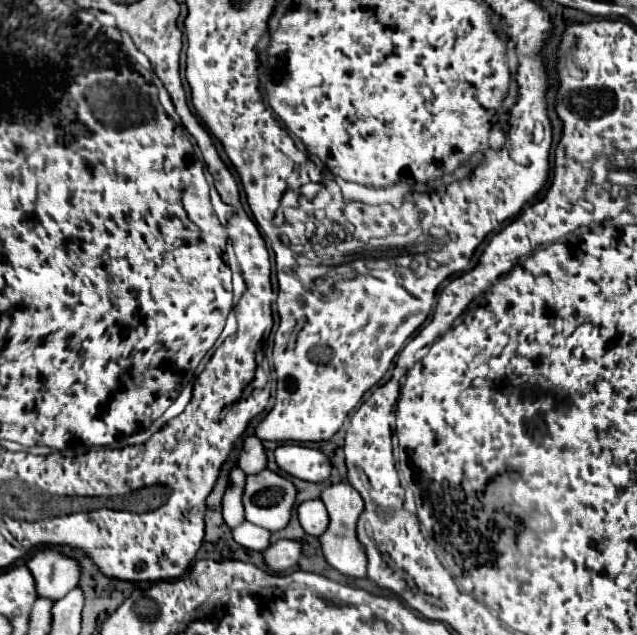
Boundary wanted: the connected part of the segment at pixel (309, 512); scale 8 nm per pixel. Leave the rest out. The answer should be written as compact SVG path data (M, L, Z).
M314 499L314 501L304 501L298 509L298 521L302 525L302 529L308 535L320 537L322 529L326 529L326 507L322 505L322 501Z

